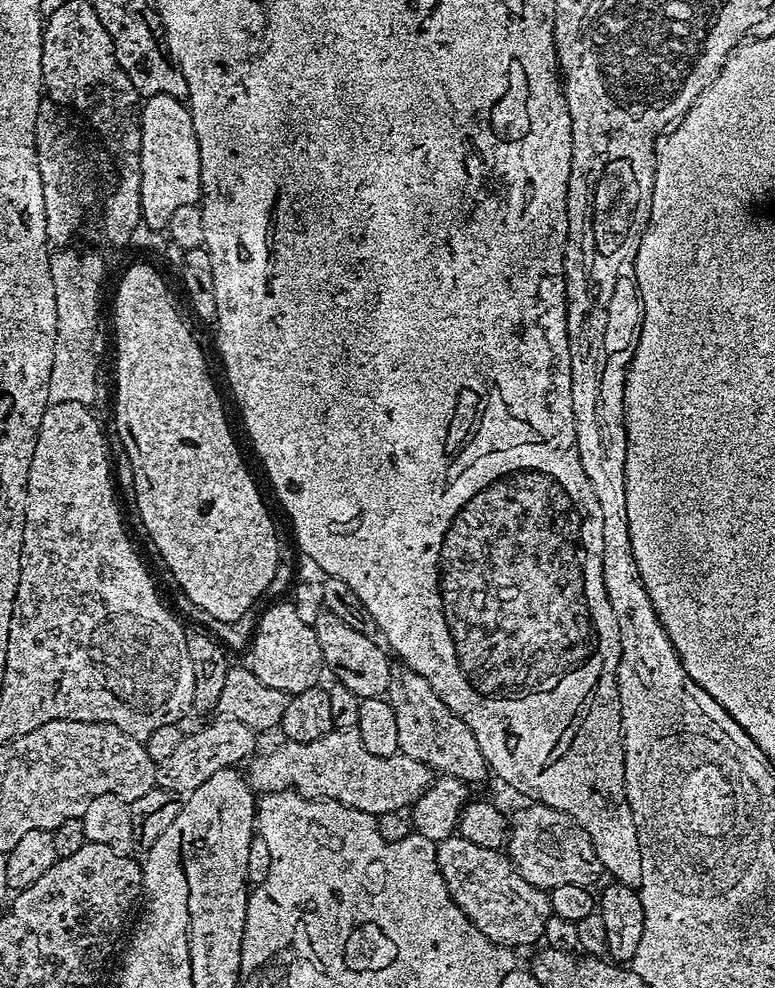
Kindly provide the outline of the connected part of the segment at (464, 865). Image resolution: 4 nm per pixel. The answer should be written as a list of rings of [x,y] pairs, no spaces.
[[[454,834],[437,843],[436,861],[450,898],[490,942],[520,950],[523,944],[532,944],[543,937],[546,922],[553,915],[548,892],[526,882],[503,851],[474,846],[474,842],[466,842],[466,838]]]

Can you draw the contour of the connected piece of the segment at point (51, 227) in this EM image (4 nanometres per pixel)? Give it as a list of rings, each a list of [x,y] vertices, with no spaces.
[[[41,99],[36,123],[36,157],[38,174],[42,174],[42,202],[46,202],[46,234],[52,246],[71,245],[68,243],[72,235],[83,226],[96,200],[96,188],[88,177],[88,164],[80,153],[80,140],[63,115],[67,116],[59,104]]]

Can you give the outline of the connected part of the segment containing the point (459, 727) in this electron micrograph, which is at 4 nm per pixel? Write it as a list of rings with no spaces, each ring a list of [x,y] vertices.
[[[393,666],[390,670],[390,682],[386,699],[394,710],[394,719],[398,726],[398,746],[403,755],[422,762],[433,773],[453,776],[464,784],[475,786],[489,779],[490,769],[474,734],[438,698],[434,686],[422,678],[413,668]]]

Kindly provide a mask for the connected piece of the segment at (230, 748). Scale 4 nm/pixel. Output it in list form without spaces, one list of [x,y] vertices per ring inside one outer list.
[[[216,718],[213,724],[208,724],[197,732],[189,731],[185,734],[182,742],[178,742],[178,747],[170,753],[170,758],[156,765],[156,787],[177,794],[198,790],[198,786],[202,786],[206,778],[214,778],[218,770],[243,765],[257,751],[256,740],[258,740],[257,733],[242,726],[242,722]]]

